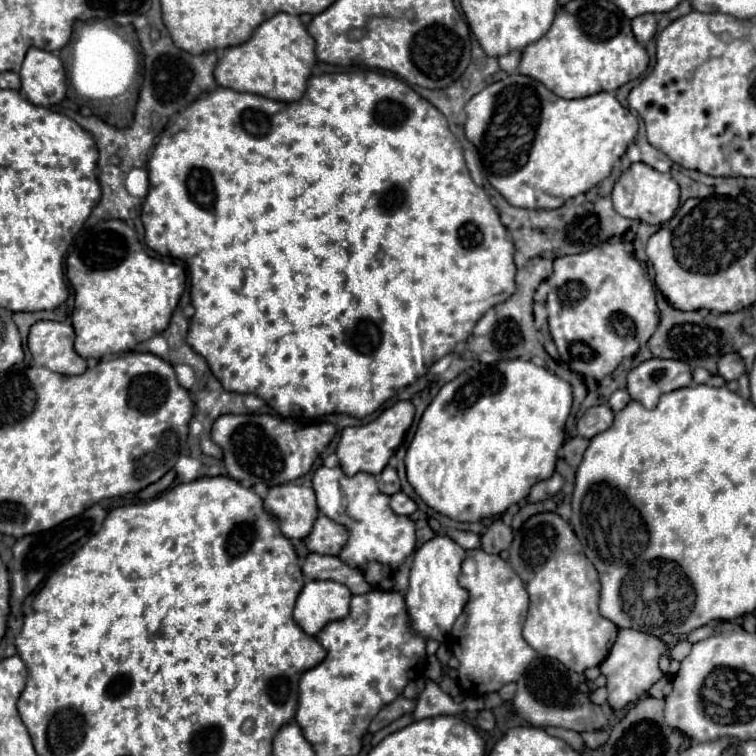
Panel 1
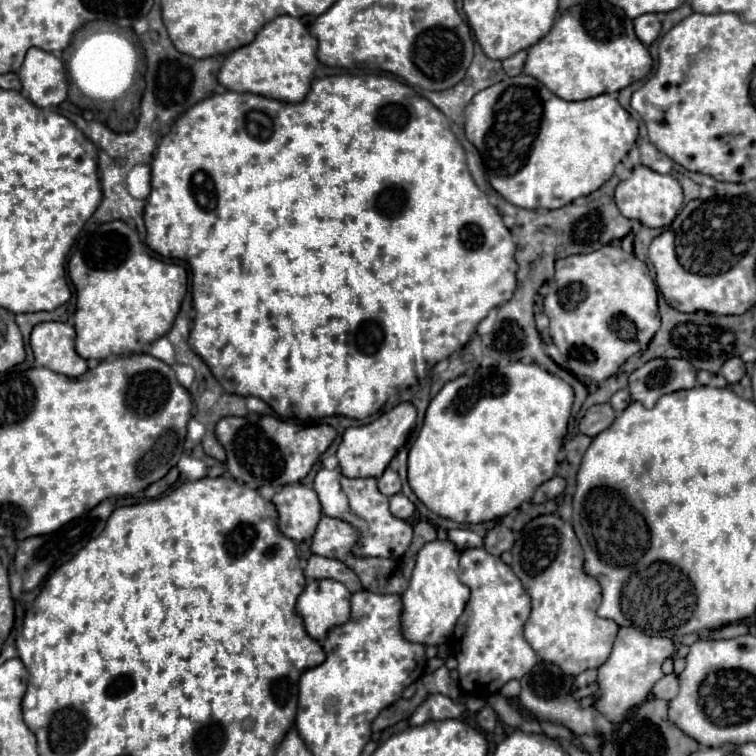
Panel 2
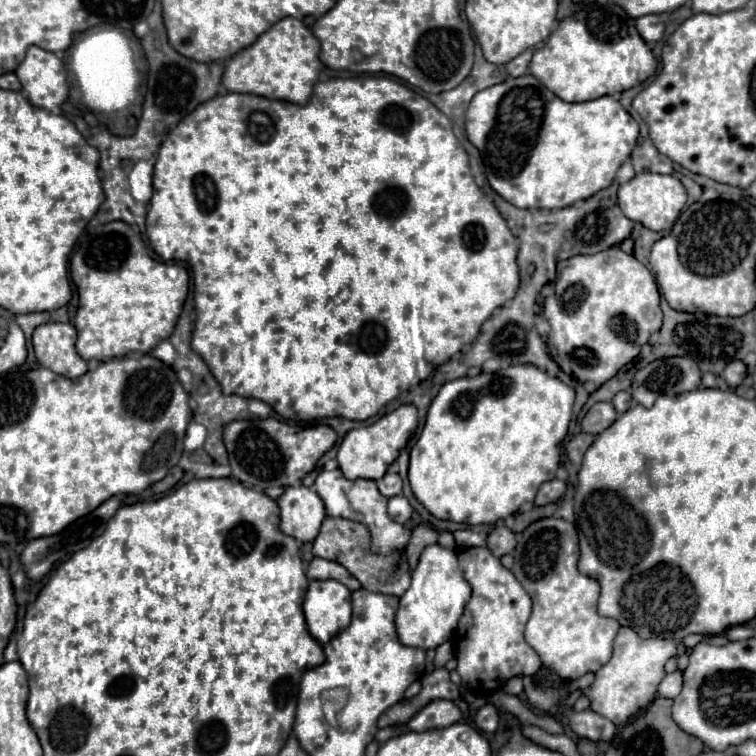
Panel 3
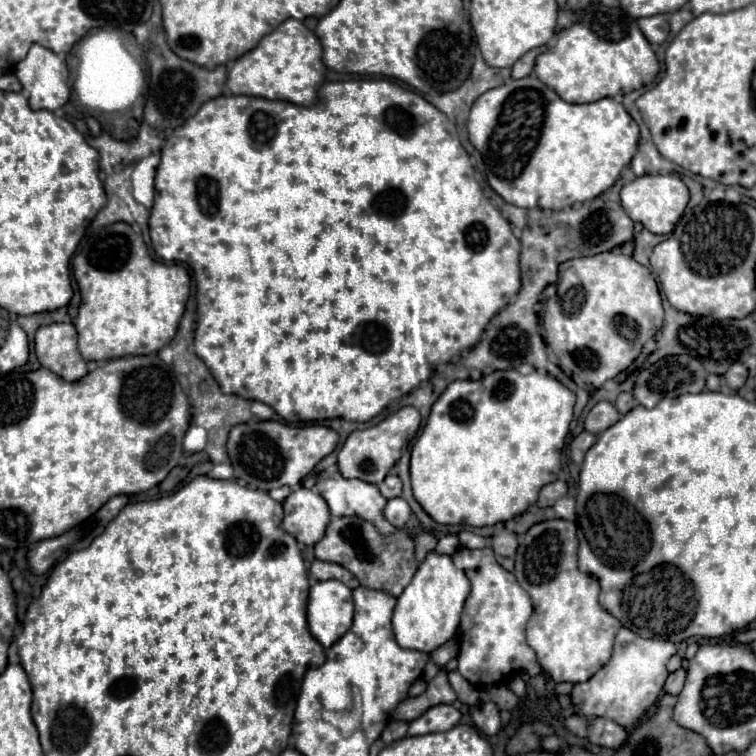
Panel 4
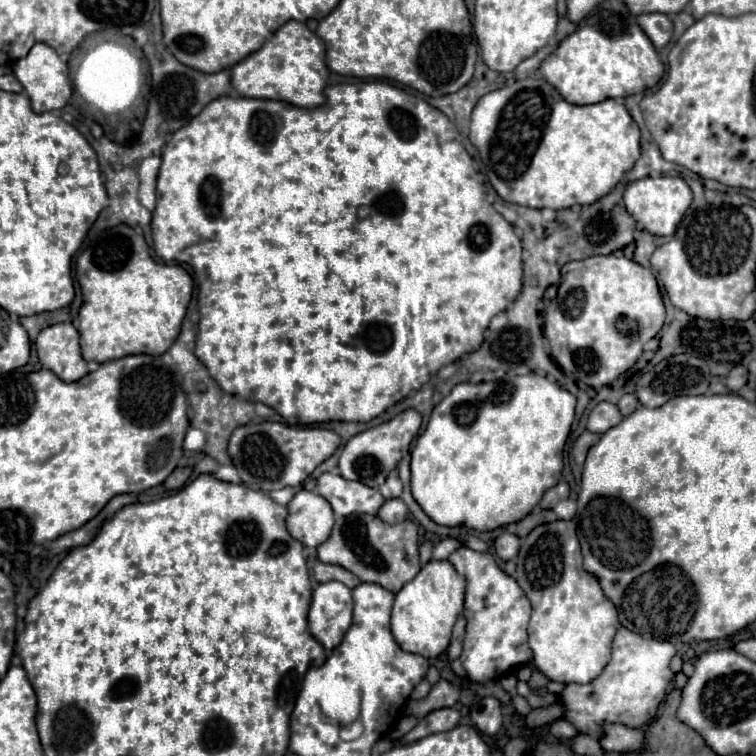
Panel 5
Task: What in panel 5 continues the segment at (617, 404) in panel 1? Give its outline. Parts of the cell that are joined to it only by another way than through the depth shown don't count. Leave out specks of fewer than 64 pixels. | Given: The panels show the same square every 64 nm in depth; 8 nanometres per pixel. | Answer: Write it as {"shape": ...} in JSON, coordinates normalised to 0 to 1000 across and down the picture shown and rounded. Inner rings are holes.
{"shape":[[[828,521],[828,524],[823,524],[823,526],[820,526],[817,540],[820,540],[823,550],[833,550],[833,548],[844,540],[844,526],[841,526],[839,521]]]}

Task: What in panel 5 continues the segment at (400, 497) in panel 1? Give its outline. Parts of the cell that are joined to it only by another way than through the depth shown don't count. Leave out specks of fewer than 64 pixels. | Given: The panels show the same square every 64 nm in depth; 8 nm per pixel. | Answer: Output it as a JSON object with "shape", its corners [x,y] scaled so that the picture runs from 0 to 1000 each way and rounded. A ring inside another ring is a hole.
{"shape":[[[521,659],[521,661],[511,661],[505,667],[500,683],[505,688],[513,688],[513,693],[524,693],[524,690],[529,690],[540,683],[540,675],[537,675],[537,667],[529,659]]]}

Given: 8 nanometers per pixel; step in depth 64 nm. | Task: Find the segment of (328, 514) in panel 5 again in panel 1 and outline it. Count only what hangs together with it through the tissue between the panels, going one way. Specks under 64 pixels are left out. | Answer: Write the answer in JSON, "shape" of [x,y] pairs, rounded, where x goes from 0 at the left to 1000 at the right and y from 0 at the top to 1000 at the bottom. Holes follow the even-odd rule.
{"shape":[[[370,640],[357,646],[349,669],[365,683],[370,701],[384,714],[402,714],[413,704],[421,683],[415,648],[397,640]]]}

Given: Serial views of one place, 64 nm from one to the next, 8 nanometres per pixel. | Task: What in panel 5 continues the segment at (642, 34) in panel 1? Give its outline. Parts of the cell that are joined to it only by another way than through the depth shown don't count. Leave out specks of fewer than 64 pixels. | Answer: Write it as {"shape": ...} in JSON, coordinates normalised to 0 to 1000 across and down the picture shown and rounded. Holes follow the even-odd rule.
{"shape":[[[847,19],[841,29],[852,40],[852,45],[862,53],[862,58],[873,66],[889,50],[889,26],[881,19]]]}

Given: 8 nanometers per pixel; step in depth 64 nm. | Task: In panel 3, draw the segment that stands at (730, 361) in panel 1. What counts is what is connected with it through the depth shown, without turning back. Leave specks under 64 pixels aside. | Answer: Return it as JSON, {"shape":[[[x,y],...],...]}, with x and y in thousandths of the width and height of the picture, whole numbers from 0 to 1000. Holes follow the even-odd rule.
{"shape":[[[968,476],[963,487],[955,492],[955,500],[963,505],[966,513],[976,513],[987,497],[987,484],[979,476]]]}

